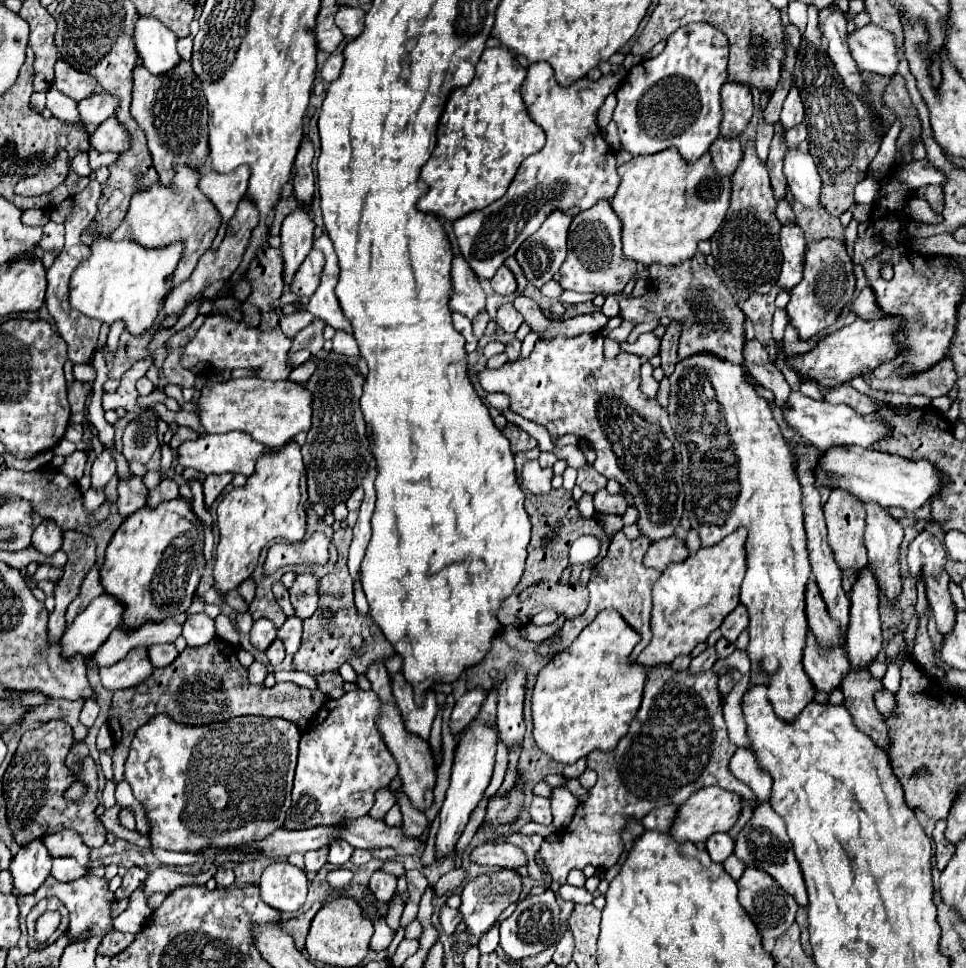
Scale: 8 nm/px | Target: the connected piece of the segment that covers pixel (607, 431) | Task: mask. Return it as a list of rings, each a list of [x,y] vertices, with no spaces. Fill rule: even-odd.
[[[584,335],[584,337],[554,337],[552,341],[538,341],[534,345],[534,351],[528,357],[520,357],[516,363],[506,363],[500,369],[484,369],[480,373],[480,385],[488,393],[500,391],[500,393],[510,395],[510,409],[514,413],[522,415],[528,421],[544,425],[550,431],[552,437],[574,433],[582,441],[588,441],[594,447],[594,451],[596,451],[596,471],[602,473],[602,475],[606,475],[608,479],[616,479],[618,483],[622,483],[628,489],[628,493],[634,497],[634,507],[640,511],[638,527],[640,527],[642,535],[650,537],[652,541],[664,539],[664,537],[670,537],[674,533],[674,527],[680,523],[680,517],[682,517],[682,511],[684,511],[684,487],[682,487],[684,483],[682,483],[682,465],[680,465],[680,445],[676,445],[676,435],[672,433],[672,427],[668,423],[666,409],[656,399],[646,399],[640,393],[640,389],[638,389],[638,383],[640,383],[640,357],[632,355],[632,353],[620,353],[616,359],[606,361],[604,355],[602,355],[602,341],[604,341],[602,335],[596,335],[596,337],[588,337],[588,335]],[[590,371],[596,371],[596,379],[588,379]]]

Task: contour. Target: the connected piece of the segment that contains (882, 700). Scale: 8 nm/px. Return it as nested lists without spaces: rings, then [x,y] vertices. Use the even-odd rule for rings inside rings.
[[[883,688],[874,695],[876,708],[884,717],[896,715],[896,703],[892,693]]]

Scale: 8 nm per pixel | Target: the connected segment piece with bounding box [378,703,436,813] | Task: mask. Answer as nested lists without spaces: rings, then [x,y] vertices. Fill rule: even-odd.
[[[382,703],[382,717],[378,721],[378,729],[384,737],[384,743],[388,745],[390,753],[394,755],[400,771],[400,779],[402,779],[402,791],[404,795],[408,795],[412,807],[416,807],[418,811],[426,811],[432,807],[434,803],[434,785],[436,785],[436,767],[434,767],[434,759],[432,759],[432,749],[428,745],[428,741],[412,735],[406,731],[404,723],[402,723],[402,717],[400,717],[400,711],[396,705],[390,705],[390,703]]]

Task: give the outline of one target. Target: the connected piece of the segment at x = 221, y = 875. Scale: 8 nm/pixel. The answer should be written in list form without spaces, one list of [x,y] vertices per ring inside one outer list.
[[[218,867],[214,879],[216,879],[218,887],[230,887],[234,883],[234,873],[228,871],[228,869],[224,869],[224,867]]]

